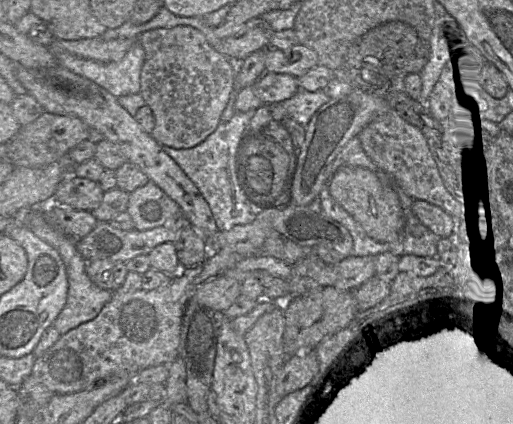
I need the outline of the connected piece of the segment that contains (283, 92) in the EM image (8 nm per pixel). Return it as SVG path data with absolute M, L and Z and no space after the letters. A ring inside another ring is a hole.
M265 72L251 87L262 104L290 99L299 90L296 77L270 72Z

